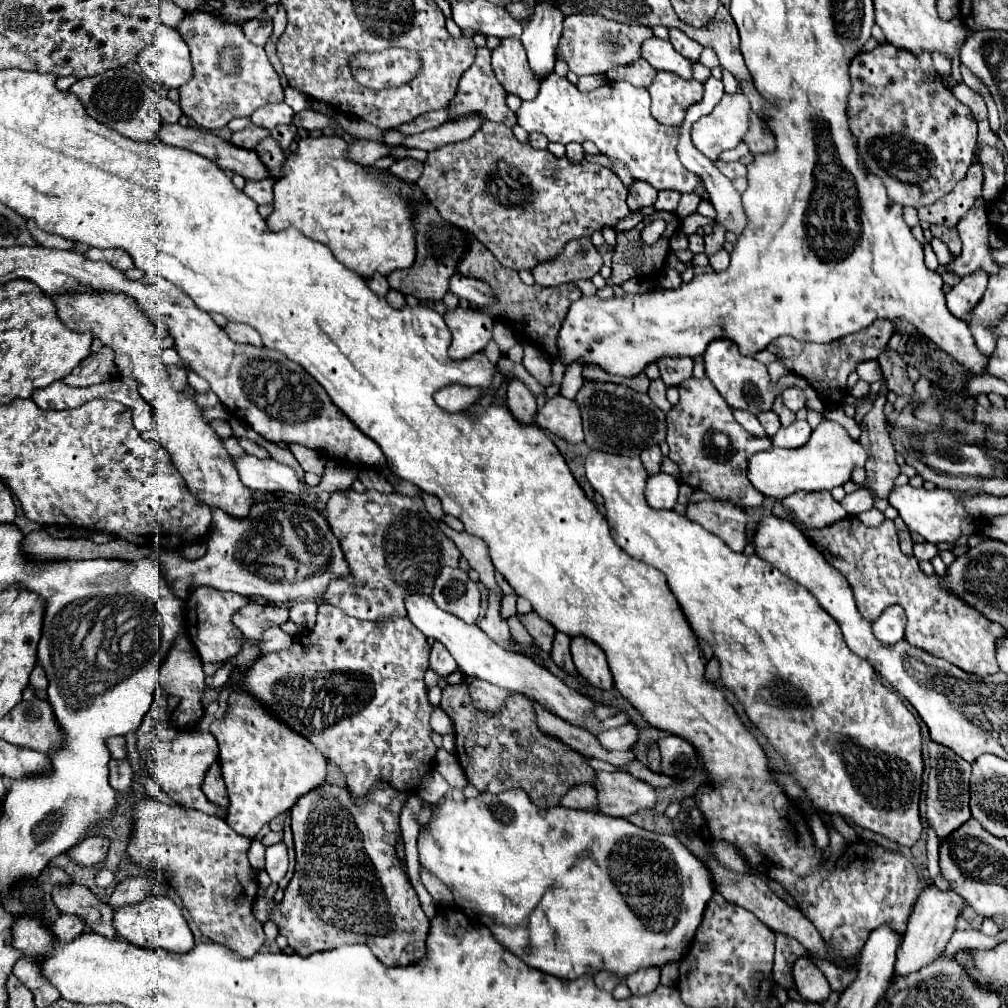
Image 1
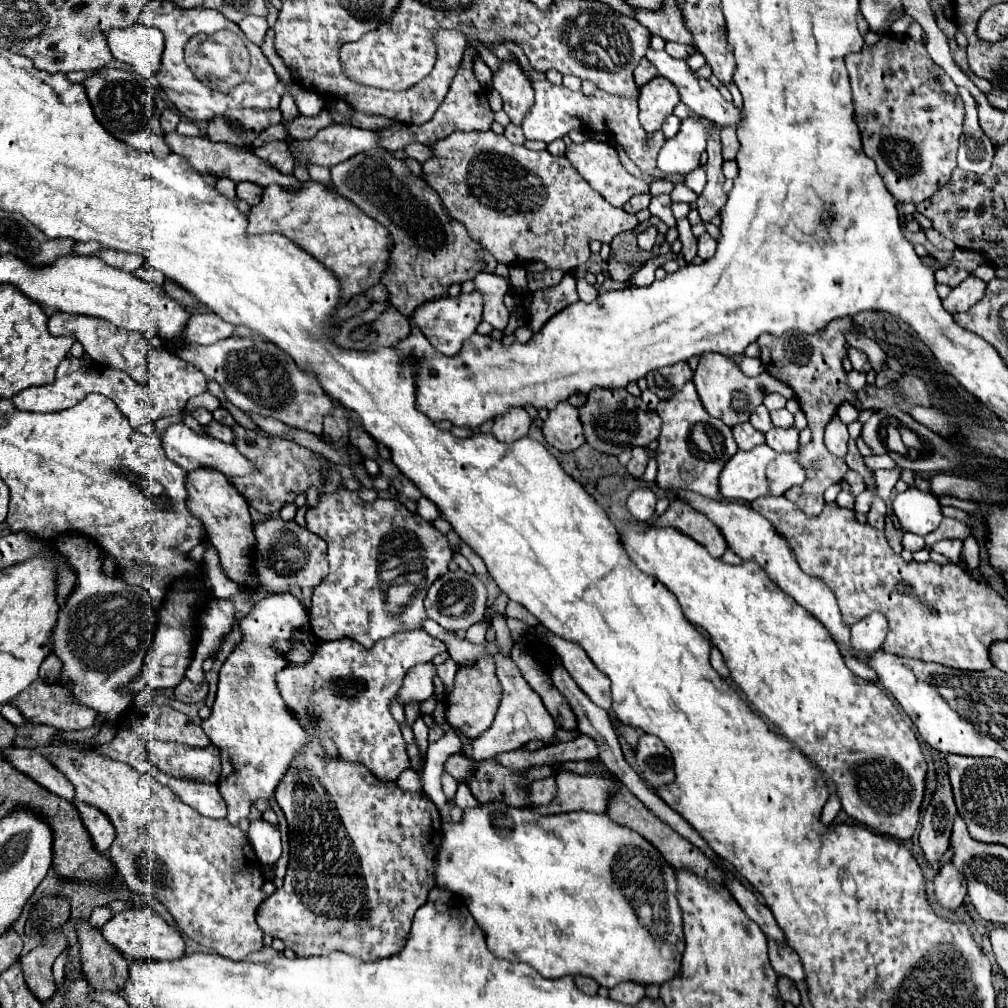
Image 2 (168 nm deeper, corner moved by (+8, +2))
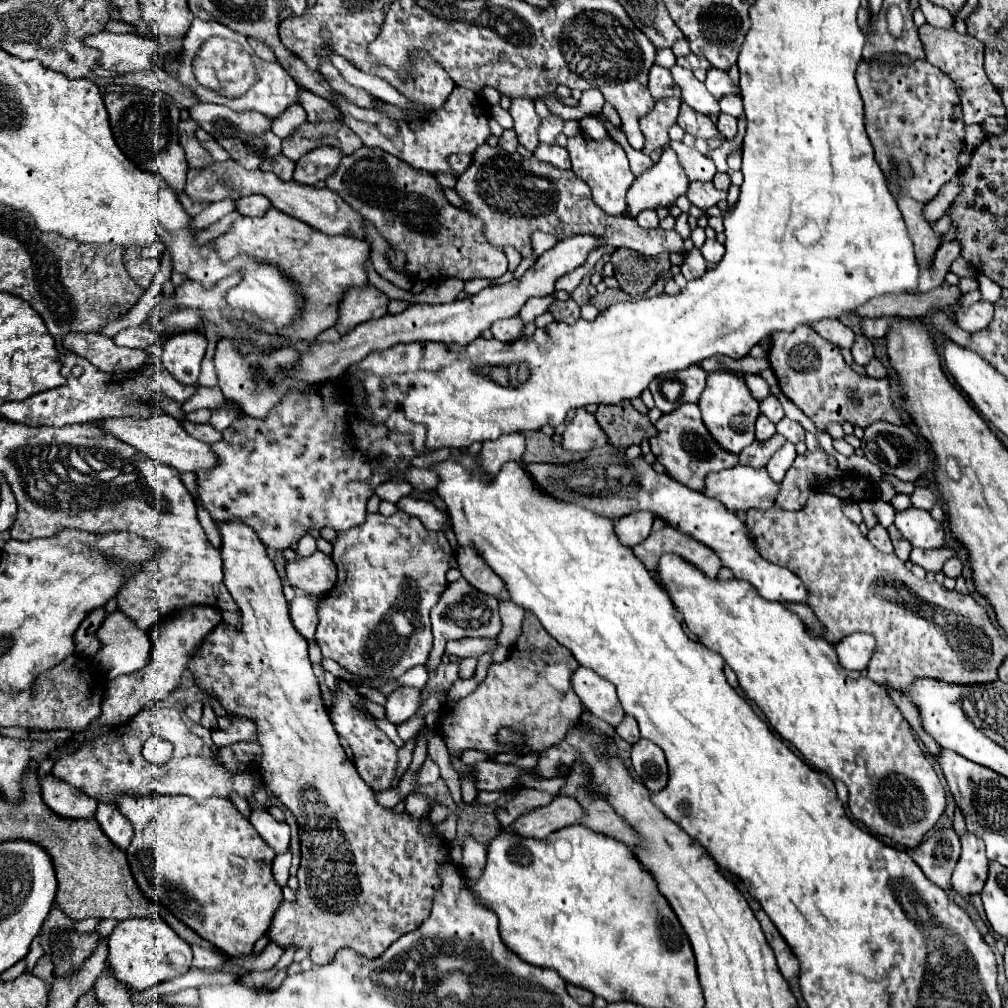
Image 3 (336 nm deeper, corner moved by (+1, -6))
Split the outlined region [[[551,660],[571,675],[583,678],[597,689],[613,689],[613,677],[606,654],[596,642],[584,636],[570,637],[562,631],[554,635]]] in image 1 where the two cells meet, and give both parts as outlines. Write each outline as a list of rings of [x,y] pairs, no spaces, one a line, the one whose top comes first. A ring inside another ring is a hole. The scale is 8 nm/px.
[[[556,631],[554,635],[551,660],[556,665],[561,666],[565,672],[569,672],[571,675],[577,676],[575,664],[572,661],[572,655],[570,653],[571,637],[562,631]]]
[[[584,636],[571,637],[570,653],[577,676],[581,675],[597,689],[613,689],[613,677],[606,654],[596,642]]]

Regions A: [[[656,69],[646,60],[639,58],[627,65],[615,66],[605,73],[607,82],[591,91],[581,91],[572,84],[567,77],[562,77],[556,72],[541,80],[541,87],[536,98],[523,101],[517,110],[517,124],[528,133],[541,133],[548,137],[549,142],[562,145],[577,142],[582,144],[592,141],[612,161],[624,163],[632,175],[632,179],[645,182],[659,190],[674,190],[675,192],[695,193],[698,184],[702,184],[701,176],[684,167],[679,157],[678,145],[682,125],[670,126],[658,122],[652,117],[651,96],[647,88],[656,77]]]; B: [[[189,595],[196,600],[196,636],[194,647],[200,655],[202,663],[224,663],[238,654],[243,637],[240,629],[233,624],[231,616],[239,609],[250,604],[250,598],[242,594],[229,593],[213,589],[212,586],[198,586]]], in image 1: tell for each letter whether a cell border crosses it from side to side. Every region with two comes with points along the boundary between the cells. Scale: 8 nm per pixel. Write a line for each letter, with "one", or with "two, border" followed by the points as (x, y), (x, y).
A: two, border (607, 81), (628, 81), (633, 85), (646, 88)
B: one

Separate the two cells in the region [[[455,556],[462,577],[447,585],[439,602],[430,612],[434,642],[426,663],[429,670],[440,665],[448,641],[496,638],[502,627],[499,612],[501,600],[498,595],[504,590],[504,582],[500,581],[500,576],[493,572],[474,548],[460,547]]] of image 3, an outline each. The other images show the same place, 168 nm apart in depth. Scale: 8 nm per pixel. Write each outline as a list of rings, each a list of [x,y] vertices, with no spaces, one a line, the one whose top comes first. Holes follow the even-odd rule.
[[[460,547],[455,556],[462,578],[465,578],[468,584],[495,597],[504,590],[504,582],[500,581],[500,576],[493,572],[474,548]]]
[[[461,577],[456,582],[449,583],[440,595],[439,602],[430,612],[434,642],[426,663],[428,669],[435,669],[440,665],[446,643],[450,640],[496,638],[502,627],[499,612],[500,601],[498,597],[480,592],[472,584],[468,584],[465,578]]]

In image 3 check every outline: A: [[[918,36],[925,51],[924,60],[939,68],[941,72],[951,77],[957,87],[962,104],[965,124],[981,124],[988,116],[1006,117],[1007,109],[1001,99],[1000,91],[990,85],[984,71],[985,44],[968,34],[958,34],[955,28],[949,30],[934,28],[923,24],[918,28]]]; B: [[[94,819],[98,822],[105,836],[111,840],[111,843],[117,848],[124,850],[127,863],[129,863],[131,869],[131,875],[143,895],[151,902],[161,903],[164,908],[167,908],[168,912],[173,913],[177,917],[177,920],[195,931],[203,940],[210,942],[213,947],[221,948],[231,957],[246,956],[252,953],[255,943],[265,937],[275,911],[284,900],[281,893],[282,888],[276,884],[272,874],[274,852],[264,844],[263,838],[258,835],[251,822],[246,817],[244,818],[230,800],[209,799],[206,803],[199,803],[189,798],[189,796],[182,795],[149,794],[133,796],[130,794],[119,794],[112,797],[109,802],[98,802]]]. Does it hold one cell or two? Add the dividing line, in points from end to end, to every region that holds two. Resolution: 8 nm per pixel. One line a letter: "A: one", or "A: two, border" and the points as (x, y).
A: one
B: two, border (109, 802), (120, 811), (131, 826), (133, 833), (125, 850)

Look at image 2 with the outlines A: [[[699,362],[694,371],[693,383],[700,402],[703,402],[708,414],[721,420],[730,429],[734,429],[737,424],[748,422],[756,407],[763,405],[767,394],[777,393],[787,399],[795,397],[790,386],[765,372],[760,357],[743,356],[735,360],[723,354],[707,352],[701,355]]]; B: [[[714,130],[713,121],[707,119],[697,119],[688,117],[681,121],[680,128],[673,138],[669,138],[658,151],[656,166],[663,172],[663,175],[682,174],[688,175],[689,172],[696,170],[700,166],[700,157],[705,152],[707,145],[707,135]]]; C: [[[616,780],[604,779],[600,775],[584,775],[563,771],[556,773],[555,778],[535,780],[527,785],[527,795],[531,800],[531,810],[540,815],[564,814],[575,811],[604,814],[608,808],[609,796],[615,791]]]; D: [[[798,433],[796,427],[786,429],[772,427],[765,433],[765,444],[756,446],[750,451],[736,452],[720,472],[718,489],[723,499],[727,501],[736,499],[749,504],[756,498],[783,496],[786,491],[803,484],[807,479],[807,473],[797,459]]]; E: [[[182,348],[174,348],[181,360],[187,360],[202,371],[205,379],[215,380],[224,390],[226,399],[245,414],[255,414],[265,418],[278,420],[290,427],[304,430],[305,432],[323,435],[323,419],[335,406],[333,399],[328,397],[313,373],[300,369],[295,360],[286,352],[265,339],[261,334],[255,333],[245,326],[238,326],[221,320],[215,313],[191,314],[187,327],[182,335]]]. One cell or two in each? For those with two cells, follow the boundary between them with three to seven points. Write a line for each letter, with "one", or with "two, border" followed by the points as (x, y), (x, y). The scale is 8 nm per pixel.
A: two, border (738, 360), (737, 365), (745, 375), (752, 377), (762, 371), (764, 372)
B: one
C: two, border (555, 778), (556, 790), (551, 802), (533, 805)
D: two, border (765, 442), (778, 452), (796, 452)
E: two, border (235, 327), (228, 337), (213, 343), (184, 343)

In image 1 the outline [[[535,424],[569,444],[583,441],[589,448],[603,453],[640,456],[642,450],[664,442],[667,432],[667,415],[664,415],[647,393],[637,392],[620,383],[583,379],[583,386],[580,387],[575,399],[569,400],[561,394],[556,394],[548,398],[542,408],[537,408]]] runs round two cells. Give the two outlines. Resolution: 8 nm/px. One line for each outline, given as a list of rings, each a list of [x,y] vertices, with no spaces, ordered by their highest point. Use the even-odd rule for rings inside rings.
[[[583,379],[575,401],[581,412],[583,442],[603,453],[640,456],[642,450],[664,442],[667,415],[658,408],[647,393],[637,392],[620,383]]]
[[[561,394],[548,398],[542,408],[537,408],[535,424],[569,444],[585,440],[581,412],[575,399],[569,400]]]

